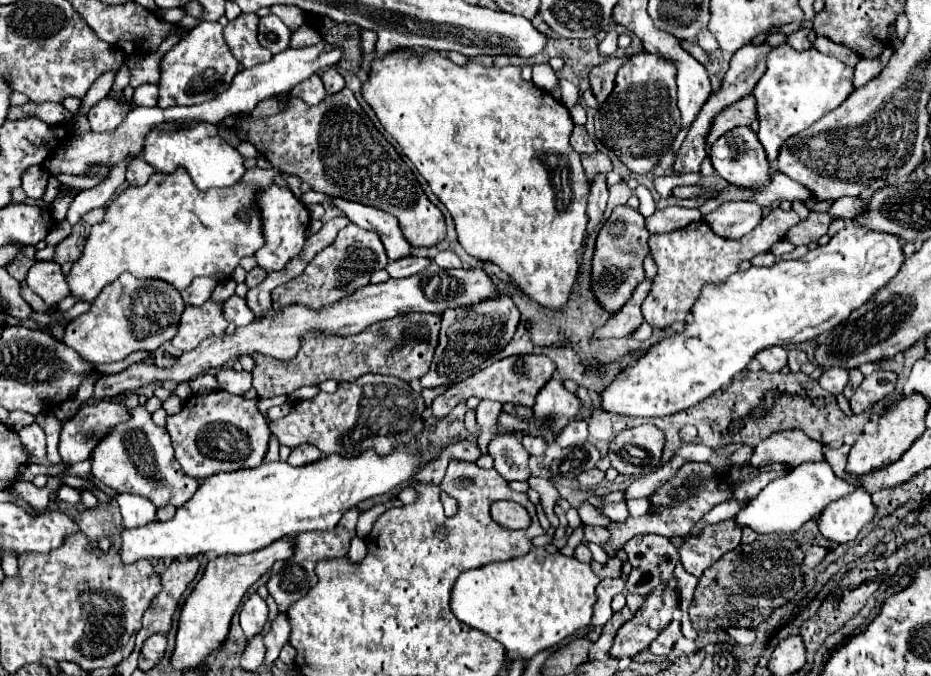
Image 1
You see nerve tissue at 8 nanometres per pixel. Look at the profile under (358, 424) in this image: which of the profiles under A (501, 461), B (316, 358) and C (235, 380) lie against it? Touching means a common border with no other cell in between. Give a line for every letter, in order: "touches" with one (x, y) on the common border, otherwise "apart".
A: apart
B: touches (376, 373)
C: apart

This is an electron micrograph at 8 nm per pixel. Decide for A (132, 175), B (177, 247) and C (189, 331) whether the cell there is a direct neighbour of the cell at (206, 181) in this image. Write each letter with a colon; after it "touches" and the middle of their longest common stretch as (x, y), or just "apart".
A: touches (148, 163)
B: touches (193, 180)
C: apart

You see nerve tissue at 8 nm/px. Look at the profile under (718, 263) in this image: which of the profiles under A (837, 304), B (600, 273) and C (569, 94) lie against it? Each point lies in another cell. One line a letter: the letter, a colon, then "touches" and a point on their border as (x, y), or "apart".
A: touches (701, 288)
B: touches (648, 244)
C: apart

